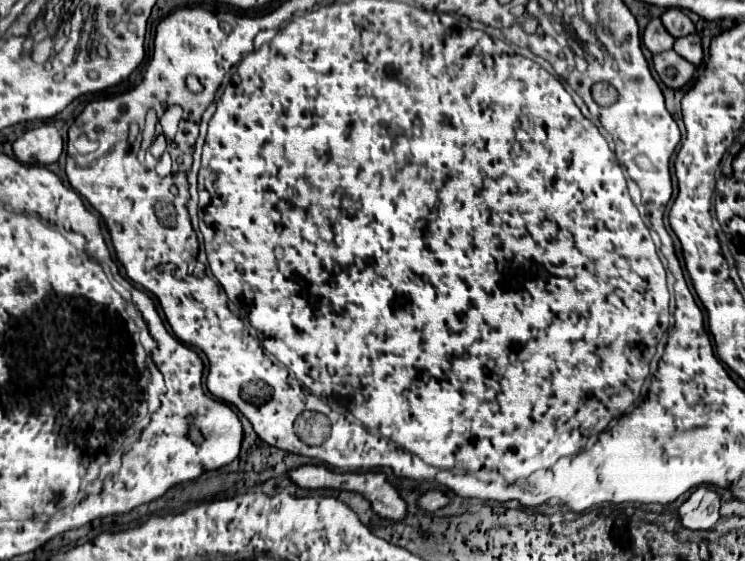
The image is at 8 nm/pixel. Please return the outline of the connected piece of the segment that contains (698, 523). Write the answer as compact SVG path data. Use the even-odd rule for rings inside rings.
M696 488L692 496L678 508L682 526L690 530L708 530L720 518L722 496L710 488Z

